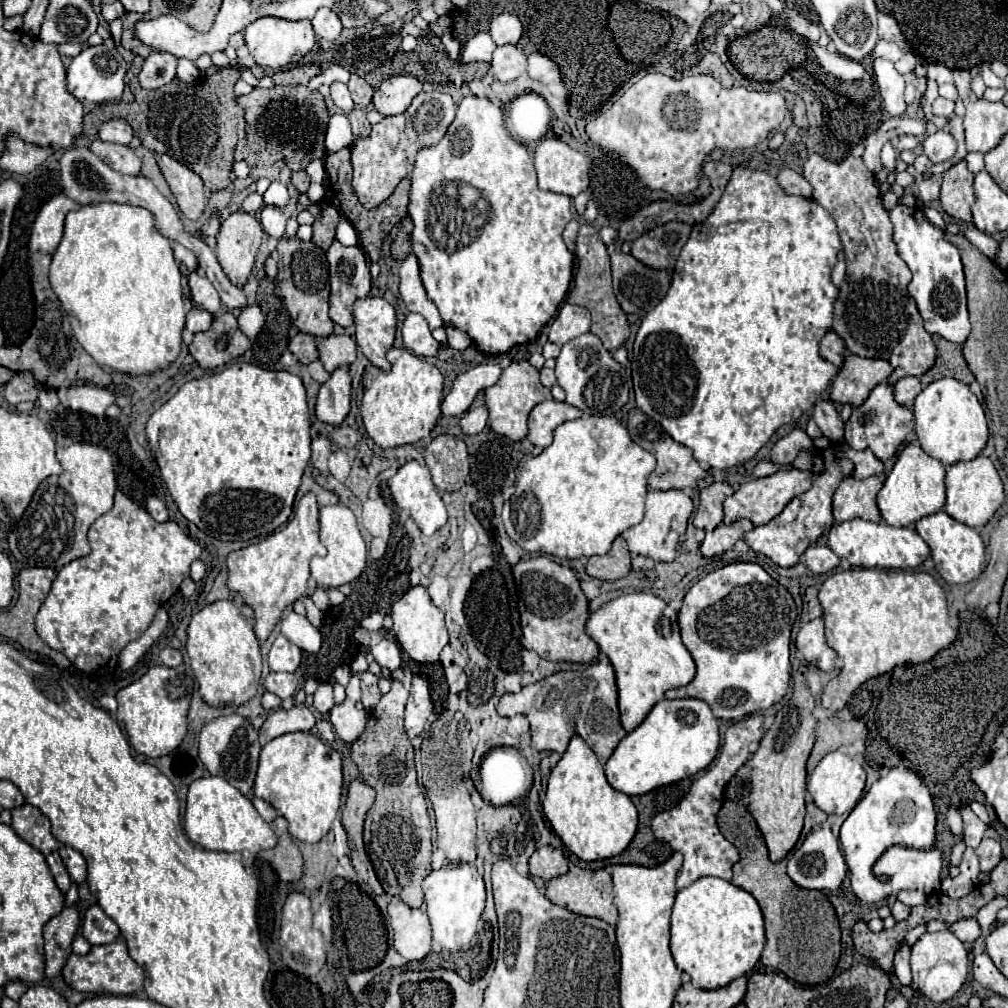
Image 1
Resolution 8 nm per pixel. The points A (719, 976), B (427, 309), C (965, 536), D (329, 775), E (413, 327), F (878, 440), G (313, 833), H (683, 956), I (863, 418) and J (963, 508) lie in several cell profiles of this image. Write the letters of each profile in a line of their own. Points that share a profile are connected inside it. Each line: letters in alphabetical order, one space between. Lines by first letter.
A H
B
C
D G
E
F I
J

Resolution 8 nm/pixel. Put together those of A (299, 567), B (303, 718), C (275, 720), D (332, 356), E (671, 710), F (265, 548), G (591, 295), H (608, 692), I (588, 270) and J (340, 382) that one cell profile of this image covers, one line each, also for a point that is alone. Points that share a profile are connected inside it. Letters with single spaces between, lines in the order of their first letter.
A F
B C
D
E
G I
H
J

